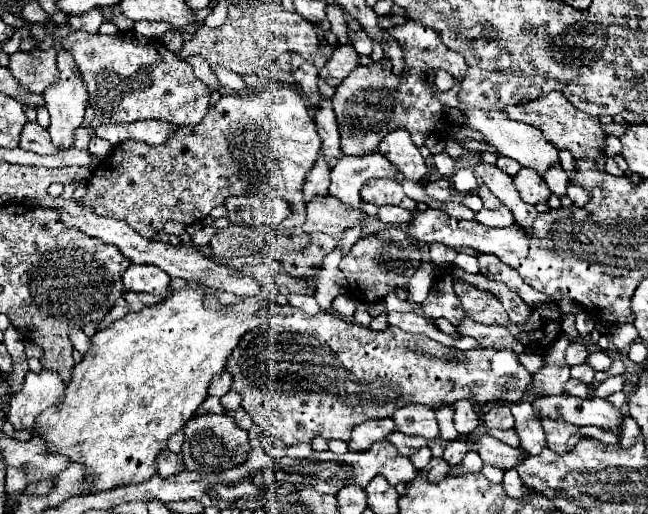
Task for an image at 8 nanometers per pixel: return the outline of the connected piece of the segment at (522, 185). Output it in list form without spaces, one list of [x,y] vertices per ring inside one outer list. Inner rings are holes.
[[[520,168],[520,172],[512,178],[512,184],[516,186],[520,198],[528,204],[546,202],[550,196],[550,190],[540,174],[536,174],[530,168]]]

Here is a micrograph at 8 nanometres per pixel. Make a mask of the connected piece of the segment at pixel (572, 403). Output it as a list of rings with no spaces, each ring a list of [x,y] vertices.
[[[562,394],[562,396],[542,396],[542,398],[534,400],[532,406],[534,406],[534,414],[538,418],[562,414],[564,420],[570,420],[576,426],[590,426],[590,424],[594,424],[594,426],[600,426],[604,430],[620,432],[622,430],[622,422],[624,422],[620,410],[612,402],[608,402],[606,398],[576,398],[576,396],[566,396],[566,394]]]

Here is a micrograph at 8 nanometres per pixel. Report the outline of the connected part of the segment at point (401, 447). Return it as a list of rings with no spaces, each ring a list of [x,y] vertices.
[[[394,432],[390,436],[386,436],[386,440],[390,444],[394,444],[398,448],[398,452],[416,452],[418,448],[426,446],[428,440],[426,438],[420,438],[420,436],[406,436],[402,432]]]

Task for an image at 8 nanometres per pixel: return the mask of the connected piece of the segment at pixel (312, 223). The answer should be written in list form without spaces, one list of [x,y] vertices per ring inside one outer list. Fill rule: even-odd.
[[[328,194],[326,200],[308,202],[304,232],[324,232],[336,238],[342,230],[360,224],[362,216],[362,210],[354,210]]]

